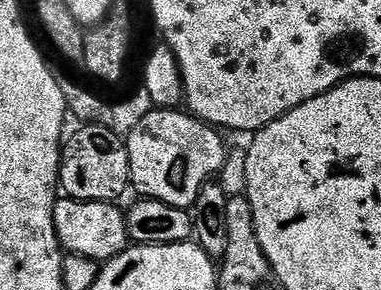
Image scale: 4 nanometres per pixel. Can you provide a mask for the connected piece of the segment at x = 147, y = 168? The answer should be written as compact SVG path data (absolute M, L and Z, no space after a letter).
M150 109L150 112L146 116L139 118L135 122L134 126L130 128L128 134L125 136L124 142L128 149L128 161L130 162L130 181L133 190L138 190L139 196L147 199L155 199L156 201L164 201L168 205L173 207L185 207L187 209L193 208L194 202L197 199L197 194L200 193L200 189L203 185L211 182L217 176L218 172L221 171L224 161L226 160L226 152L228 150L227 144L222 144L222 139L217 130L211 127L209 123L202 122L201 119L194 118L193 115L187 113L182 109Z

